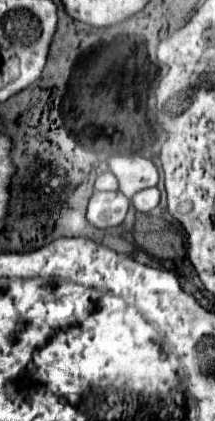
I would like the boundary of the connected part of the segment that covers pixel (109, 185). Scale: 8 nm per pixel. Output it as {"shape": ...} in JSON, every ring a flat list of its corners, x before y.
{"shape":[[103,173,99,179,97,179,97,183,95,183,95,189,97,191,117,191,117,187,119,187,119,183,117,183,117,177,113,175,113,173]]}

